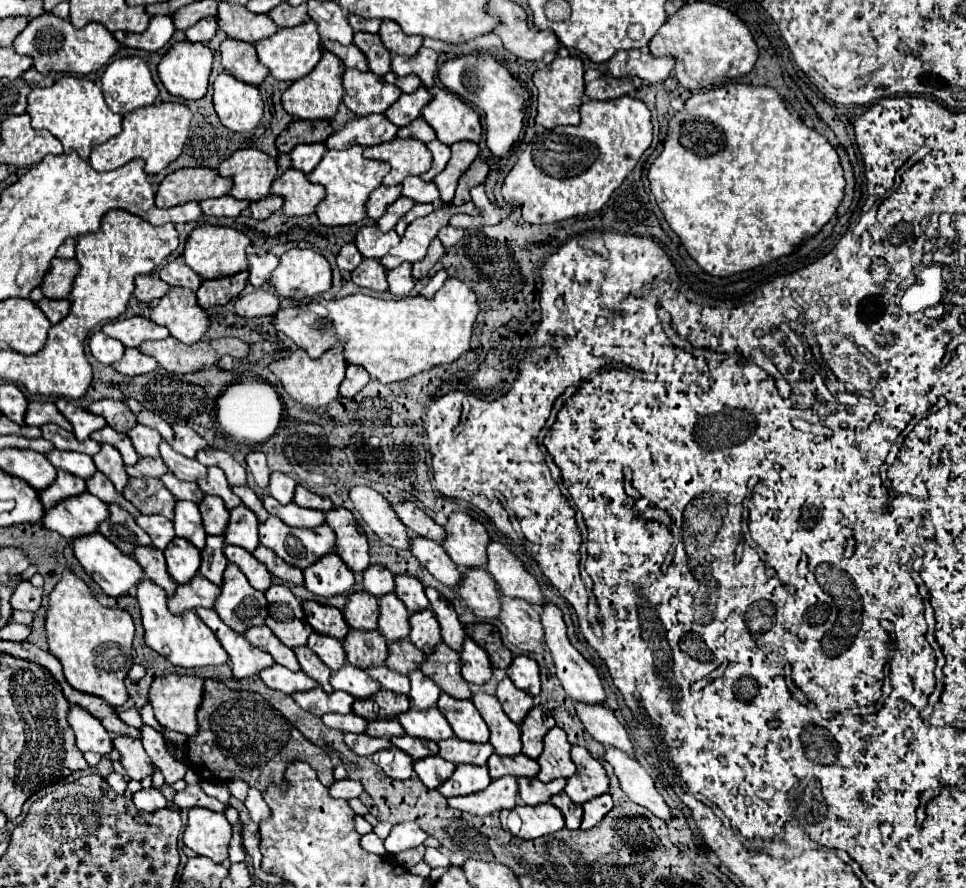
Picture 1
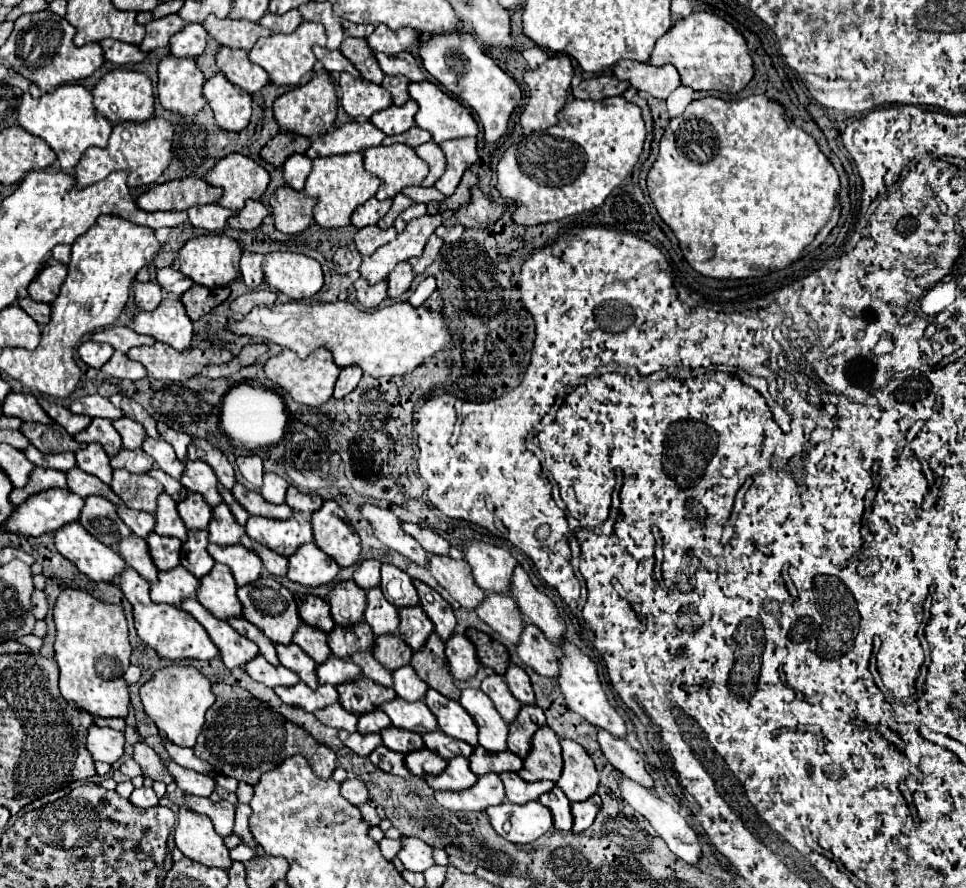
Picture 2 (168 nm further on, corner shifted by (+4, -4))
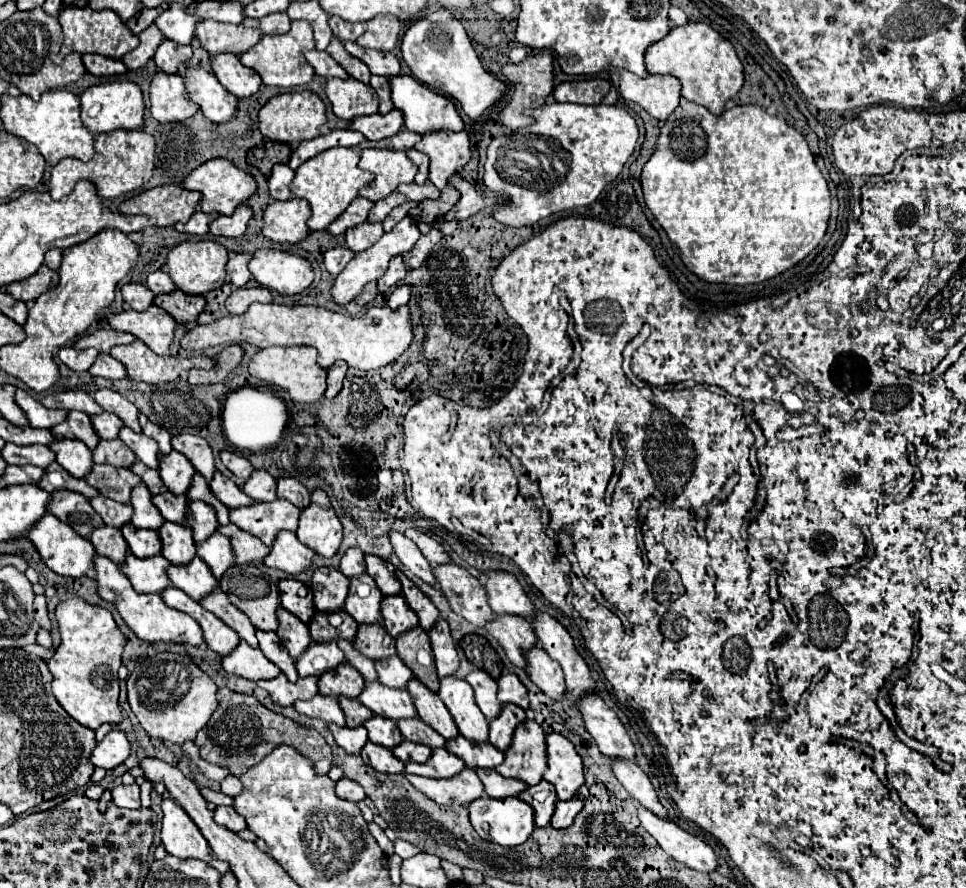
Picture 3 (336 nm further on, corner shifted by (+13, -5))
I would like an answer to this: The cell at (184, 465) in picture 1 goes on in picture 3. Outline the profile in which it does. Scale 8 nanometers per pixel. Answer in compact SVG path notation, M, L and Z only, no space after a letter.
M122 427L120 431L120 439L136 453L136 457L146 465L146 467L152 467L152 469L158 469L160 467L160 449L158 449L158 443L154 443L154 439L146 437L144 433L134 433L132 429L128 427Z

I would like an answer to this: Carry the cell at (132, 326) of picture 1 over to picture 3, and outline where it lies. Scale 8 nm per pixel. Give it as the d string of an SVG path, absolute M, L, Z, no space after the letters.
M98 329L94 333L88 333L84 337L80 337L74 347L76 349L88 349L94 347L98 351L110 351L114 345L126 345L132 343L136 337L132 333L120 333L114 329Z

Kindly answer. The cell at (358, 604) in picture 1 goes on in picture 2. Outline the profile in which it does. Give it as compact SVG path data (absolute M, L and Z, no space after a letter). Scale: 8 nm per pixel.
M353 580L335 584L327 594L327 602L331 606L331 616L335 624L353 626L363 620L363 610L367 606L365 590L359 588Z

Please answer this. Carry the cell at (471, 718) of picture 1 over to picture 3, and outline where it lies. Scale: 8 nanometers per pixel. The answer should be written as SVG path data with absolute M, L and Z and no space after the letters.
M416 679L408 683L408 691L418 709L418 717L426 725L438 731L444 739L454 739L460 735L458 727L454 727L454 719L450 719L450 711L446 711L446 705L442 703L442 699L438 699L436 693L432 693L428 687L424 687Z

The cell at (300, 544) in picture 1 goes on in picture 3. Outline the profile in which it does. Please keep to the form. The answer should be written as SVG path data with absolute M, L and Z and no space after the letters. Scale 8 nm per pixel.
M276 499L270 503L256 501L254 505L244 509L232 509L230 521L270 547L280 531L296 533L298 515L300 509L296 505L284 499Z

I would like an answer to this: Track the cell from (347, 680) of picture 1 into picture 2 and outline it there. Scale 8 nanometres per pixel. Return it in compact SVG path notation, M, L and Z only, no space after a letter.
M329 656L327 662L323 664L317 664L317 678L319 678L319 684L343 684L347 680L355 680L361 676L361 670L359 666L355 666L355 662L351 662L349 658L337 658L337 656Z

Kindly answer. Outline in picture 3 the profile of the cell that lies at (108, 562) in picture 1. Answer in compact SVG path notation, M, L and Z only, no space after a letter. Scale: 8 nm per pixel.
M44 515L28 531L28 537L36 545L36 549L40 551L46 565L58 575L68 575L68 577L76 579L76 577L84 577L90 569L94 569L94 557L96 557L94 545L86 537L80 537L78 533L74 533L66 523L58 521L54 515Z

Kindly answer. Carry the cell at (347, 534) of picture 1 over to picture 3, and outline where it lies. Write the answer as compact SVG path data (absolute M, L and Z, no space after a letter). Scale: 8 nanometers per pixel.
M322 489L312 491L310 505L300 513L296 537L300 539L300 543L304 543L322 557L334 557L338 553L344 531L340 519L330 505L330 499Z

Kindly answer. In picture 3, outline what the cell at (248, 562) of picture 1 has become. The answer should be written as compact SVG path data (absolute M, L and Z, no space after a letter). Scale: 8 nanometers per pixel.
M210 535L210 539L196 543L198 549L198 557L204 559L210 567L210 571L214 573L216 579L222 579L222 575L236 567L236 559L234 559L234 549L230 545L230 539L226 539L224 535Z

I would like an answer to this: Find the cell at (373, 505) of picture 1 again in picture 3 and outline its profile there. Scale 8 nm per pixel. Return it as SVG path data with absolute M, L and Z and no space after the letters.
M390 531L388 533L388 539L398 555L398 559L414 573L418 575L422 581L430 583L430 585L436 585L436 579L432 575L432 569L430 569L430 563L426 563L426 559L422 559L422 553L418 551L416 543L410 541L406 535L398 533L398 531Z

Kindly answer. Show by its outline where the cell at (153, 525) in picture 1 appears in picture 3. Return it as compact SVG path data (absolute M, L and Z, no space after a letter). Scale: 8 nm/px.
M102 495L94 497L90 503L92 503L94 511L104 519L106 525L118 527L118 529L124 527L126 523L130 523L132 513L134 513L134 509L130 505L124 505L124 503L118 503L118 501L110 501L110 499L102 497Z

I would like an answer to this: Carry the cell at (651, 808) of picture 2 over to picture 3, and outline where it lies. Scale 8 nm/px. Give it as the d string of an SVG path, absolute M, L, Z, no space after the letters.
M638 805L638 819L642 827L658 841L658 845L678 863L694 871L716 869L716 855L712 847L708 847L700 837L690 835L670 819L660 819L658 815L652 815L652 811L642 805Z

